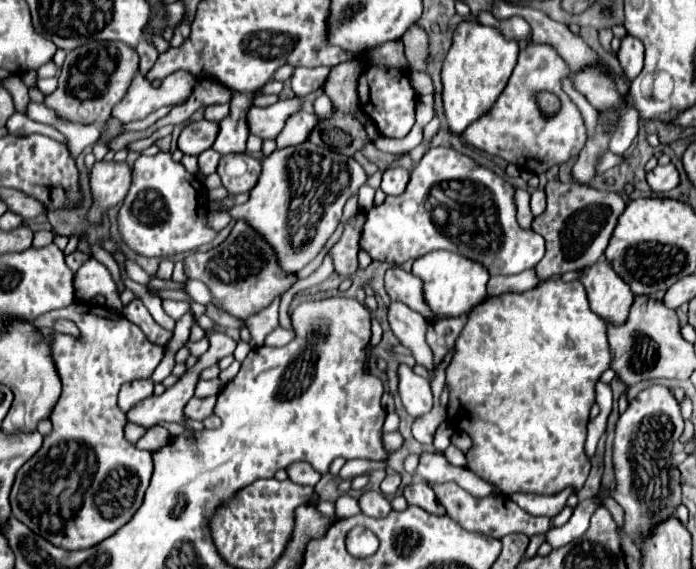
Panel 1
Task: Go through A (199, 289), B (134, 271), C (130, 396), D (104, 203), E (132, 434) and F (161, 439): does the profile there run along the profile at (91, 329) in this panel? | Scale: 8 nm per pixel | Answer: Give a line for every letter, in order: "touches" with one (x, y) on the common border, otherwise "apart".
A: apart
B: apart
C: touches (121, 386)
D: apart
E: touches (125, 436)
F: touches (142, 449)

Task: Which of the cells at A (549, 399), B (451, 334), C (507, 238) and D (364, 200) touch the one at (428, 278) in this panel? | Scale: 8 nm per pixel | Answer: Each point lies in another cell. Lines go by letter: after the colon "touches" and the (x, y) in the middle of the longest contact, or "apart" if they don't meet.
A: touches (477, 305)
B: touches (450, 318)
C: touches (459, 255)
D: apart

